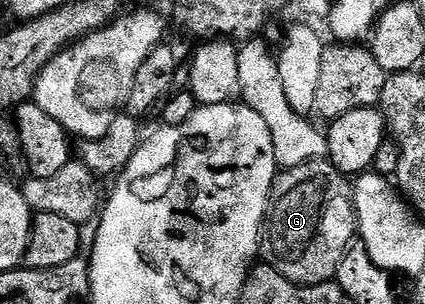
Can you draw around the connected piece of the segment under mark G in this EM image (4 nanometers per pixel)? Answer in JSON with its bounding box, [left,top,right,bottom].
[258,160,356,285]

